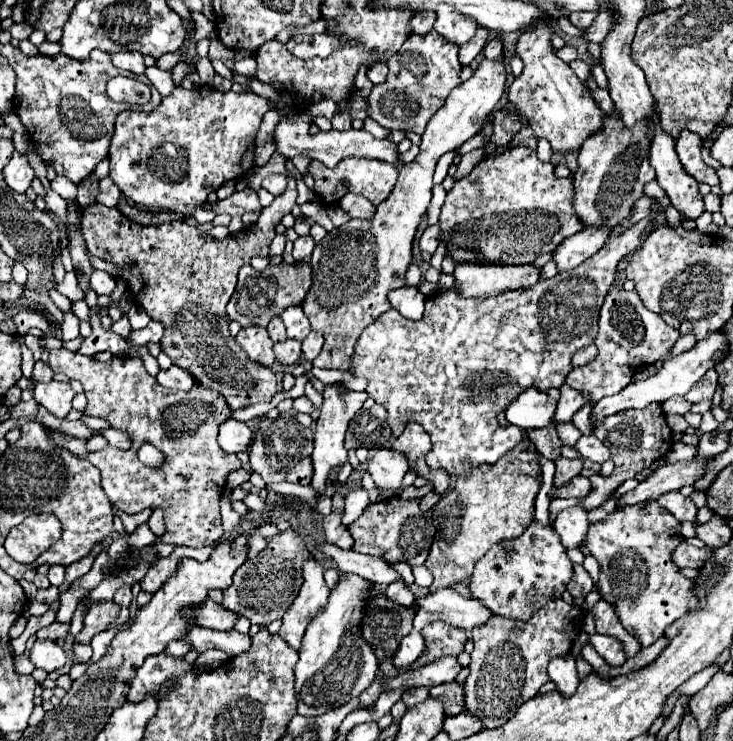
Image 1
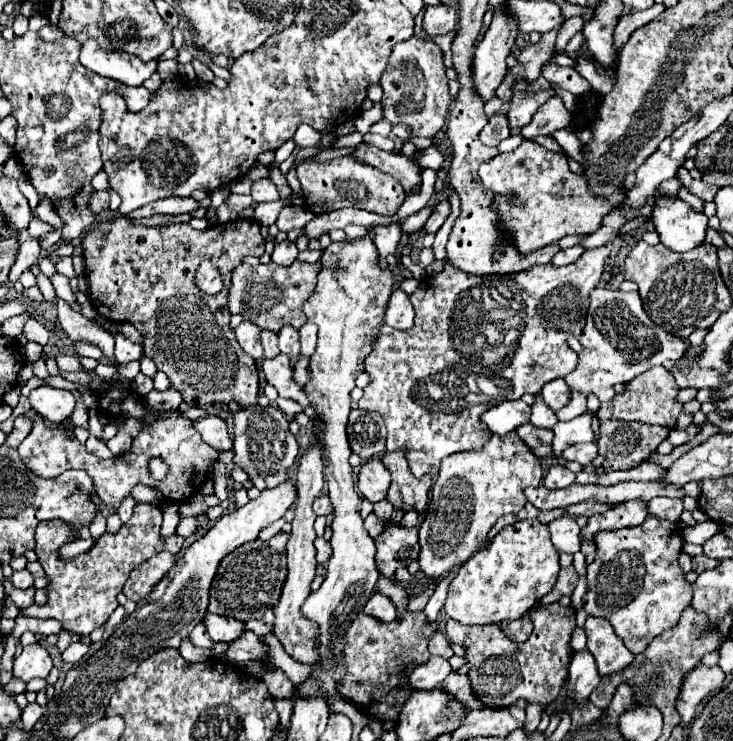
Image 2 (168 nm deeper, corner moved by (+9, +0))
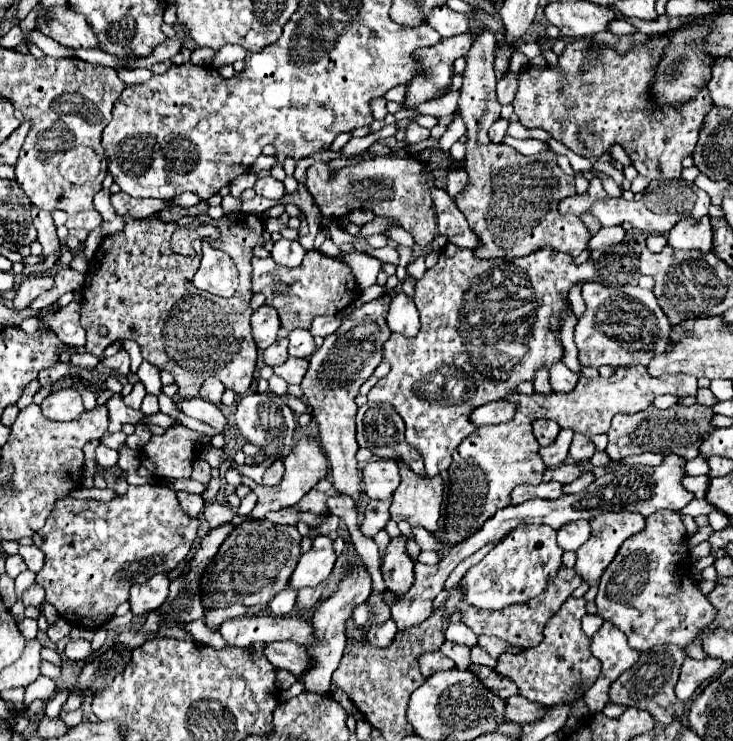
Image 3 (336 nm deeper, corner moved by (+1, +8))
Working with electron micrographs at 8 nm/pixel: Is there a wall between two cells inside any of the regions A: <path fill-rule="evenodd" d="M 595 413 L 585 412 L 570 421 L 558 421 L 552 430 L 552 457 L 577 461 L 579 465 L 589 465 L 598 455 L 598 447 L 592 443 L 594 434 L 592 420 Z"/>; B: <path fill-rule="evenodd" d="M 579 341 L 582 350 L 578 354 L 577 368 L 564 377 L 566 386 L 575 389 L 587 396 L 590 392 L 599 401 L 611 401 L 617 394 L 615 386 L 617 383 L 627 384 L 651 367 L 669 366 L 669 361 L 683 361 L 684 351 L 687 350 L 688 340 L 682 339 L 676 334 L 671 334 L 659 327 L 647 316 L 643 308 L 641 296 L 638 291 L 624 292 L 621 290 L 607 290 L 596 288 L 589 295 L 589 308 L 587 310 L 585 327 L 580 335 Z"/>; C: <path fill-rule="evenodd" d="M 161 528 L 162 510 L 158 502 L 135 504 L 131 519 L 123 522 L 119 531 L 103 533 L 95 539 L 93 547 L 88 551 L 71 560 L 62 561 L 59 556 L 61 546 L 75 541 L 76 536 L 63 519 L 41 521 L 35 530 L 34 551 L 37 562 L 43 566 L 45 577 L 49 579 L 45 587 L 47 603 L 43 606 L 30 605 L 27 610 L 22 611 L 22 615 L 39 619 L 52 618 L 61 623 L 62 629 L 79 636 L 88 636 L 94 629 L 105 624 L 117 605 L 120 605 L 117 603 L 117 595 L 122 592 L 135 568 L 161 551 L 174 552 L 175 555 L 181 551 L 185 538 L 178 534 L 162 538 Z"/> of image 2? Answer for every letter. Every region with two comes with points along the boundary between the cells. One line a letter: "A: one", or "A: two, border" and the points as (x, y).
A: two, border (591, 442), (573, 444), (562, 452), (563, 456)
B: one
C: one

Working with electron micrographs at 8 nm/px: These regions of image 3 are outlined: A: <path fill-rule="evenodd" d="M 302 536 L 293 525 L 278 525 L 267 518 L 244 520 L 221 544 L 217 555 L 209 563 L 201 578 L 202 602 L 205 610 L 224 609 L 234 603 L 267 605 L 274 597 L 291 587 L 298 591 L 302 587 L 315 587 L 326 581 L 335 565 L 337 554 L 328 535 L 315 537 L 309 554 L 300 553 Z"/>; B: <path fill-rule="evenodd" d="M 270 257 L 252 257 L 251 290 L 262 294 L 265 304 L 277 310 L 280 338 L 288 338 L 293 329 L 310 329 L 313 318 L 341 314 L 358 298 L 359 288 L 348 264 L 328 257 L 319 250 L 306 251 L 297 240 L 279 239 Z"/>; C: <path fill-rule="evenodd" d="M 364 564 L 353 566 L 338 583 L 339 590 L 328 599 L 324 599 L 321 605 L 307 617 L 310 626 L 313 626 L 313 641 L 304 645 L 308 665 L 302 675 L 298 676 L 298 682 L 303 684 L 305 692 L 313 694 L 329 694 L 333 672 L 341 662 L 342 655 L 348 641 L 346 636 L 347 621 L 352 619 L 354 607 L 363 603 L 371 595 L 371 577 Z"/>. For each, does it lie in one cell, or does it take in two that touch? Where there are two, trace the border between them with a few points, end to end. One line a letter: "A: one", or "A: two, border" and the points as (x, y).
A: two, border (301, 553), (293, 572), (289, 576), (289, 586)
B: two, border (306, 251), (300, 263), (293, 267), (279, 264), (271, 256)
C: one

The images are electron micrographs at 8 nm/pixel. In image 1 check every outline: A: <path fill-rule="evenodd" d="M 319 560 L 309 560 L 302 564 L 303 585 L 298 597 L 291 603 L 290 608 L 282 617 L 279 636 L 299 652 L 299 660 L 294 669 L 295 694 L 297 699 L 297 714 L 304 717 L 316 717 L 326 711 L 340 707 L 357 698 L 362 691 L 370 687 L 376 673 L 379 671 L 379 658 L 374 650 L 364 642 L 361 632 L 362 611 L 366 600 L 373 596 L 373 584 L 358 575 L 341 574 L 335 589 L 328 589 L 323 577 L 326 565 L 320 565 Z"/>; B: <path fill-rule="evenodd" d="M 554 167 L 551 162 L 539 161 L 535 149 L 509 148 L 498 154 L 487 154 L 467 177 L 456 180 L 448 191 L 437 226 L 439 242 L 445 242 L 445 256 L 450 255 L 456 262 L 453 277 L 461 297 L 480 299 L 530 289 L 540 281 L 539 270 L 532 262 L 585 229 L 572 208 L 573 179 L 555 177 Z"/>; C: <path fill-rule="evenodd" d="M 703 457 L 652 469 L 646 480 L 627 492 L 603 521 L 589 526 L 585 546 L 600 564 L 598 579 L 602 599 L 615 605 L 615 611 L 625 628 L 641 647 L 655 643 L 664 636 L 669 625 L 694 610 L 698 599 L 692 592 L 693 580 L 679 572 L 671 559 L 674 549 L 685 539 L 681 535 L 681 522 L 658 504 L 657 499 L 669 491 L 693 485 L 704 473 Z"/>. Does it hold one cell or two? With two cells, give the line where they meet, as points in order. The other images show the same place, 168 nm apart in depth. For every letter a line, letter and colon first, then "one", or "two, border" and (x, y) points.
A: two, border (331, 589), (322, 609), (307, 624), (301, 638), (299, 651)
B: two, border (456, 264), (458, 262), (531, 264)
C: two, border (656, 500), (653, 499), (634, 505), (616, 507)

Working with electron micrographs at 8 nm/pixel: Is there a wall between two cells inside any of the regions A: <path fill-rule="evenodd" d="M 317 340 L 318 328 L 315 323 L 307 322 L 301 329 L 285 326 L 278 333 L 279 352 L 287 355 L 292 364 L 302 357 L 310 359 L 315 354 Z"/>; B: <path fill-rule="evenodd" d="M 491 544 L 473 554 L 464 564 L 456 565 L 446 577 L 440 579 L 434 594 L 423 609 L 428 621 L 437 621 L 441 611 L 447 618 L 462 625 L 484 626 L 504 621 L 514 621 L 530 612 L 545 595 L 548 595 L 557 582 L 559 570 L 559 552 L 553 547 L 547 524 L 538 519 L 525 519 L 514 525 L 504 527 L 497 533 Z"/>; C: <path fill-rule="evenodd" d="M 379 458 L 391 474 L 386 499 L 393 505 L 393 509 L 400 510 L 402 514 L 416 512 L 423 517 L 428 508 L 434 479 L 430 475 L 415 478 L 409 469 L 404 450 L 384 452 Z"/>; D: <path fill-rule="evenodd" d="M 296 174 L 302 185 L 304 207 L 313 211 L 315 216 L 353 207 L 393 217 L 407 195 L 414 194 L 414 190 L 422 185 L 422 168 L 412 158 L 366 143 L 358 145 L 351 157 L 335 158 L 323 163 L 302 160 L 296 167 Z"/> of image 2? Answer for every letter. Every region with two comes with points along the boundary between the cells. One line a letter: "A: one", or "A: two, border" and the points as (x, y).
A: two, border (298, 329), (299, 343), (300, 357)
B: two, border (463, 564), (448, 585), (442, 610)
C: one
D: two, border (352, 156), (390, 174), (400, 183), (407, 194)

